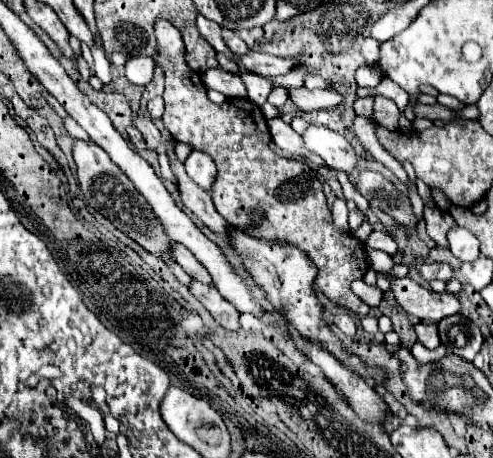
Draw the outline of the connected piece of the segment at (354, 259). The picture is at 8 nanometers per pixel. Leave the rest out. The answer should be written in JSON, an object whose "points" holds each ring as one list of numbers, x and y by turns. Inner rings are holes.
{"points":[[167,19,155,21,155,37,157,53,153,61,165,73,165,129,175,141,187,143,191,149,203,151,215,161,217,179,211,191,215,209,233,229,269,243,289,243,305,251,317,267,315,287,327,299,365,317,369,305,349,289,351,281,361,279,369,269,363,245,351,233,339,233,333,227,321,181,307,163,285,159,269,149,269,129,257,105,247,99,227,99,223,105,215,105,207,99,199,73,191,71,185,61,181,33]]}

